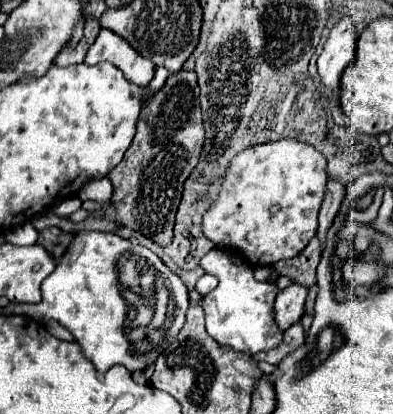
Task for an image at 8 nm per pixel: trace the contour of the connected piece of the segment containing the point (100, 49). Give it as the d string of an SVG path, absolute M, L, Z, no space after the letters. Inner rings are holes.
M100 29L94 45L88 49L88 55L84 59L88 65L98 65L102 61L114 63L118 69L124 71L124 75L132 83L148 85L154 75L154 63L146 57L142 57L126 39L116 35L110 29Z

